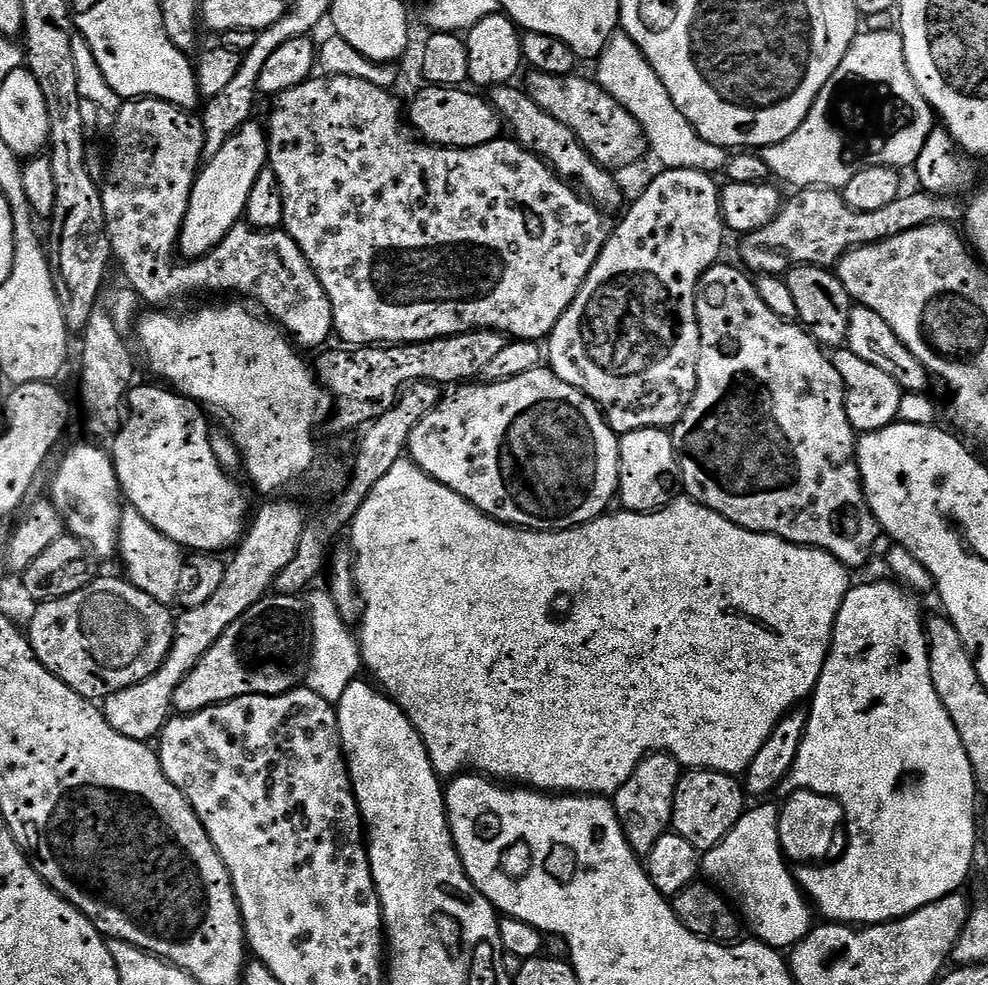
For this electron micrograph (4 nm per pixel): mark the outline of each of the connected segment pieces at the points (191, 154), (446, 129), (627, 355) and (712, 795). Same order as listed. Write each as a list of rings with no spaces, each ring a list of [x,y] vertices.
[[[141,98],[139,100],[124,102],[120,112],[114,116],[116,125],[112,128],[112,162],[110,158],[110,163],[106,168],[106,175],[102,180],[102,202],[106,210],[106,230],[108,231],[110,246],[112,247],[112,259],[117,265],[120,263],[120,268],[124,271],[125,278],[128,279],[125,280],[127,287],[136,291],[145,305],[156,304],[152,306],[168,306],[164,304],[172,304],[175,300],[184,300],[187,296],[194,295],[195,292],[237,292],[240,296],[249,296],[250,299],[257,300],[257,302],[265,308],[263,311],[267,313],[301,349],[316,347],[316,349],[319,349],[321,346],[324,346],[319,346],[319,344],[326,343],[328,335],[331,337],[334,332],[330,298],[326,298],[326,290],[322,290],[322,282],[318,282],[318,274],[314,274],[310,262],[306,262],[306,258],[302,254],[298,242],[294,242],[294,238],[290,238],[287,232],[283,230],[265,230],[251,226],[237,226],[230,229],[226,234],[226,238],[222,238],[222,242],[218,242],[218,246],[214,246],[214,250],[210,250],[205,256],[200,256],[197,260],[191,262],[180,262],[184,264],[175,264],[175,262],[172,261],[172,255],[175,257],[178,252],[177,245],[179,245],[180,231],[184,225],[184,215],[190,206],[190,194],[192,193],[192,187],[202,167],[202,157],[204,156],[204,122],[199,115],[192,115],[196,114],[174,106],[165,100]]]
[[[424,86],[406,108],[406,120],[419,139],[435,144],[438,148],[474,148],[480,149],[491,140],[501,139],[502,117],[487,99],[484,100],[475,91],[464,92],[463,87],[434,88]]]
[[[669,168],[657,171],[657,173],[657,176],[645,186],[644,193],[633,204],[631,201],[627,205],[623,213],[624,221],[613,227],[612,235],[608,237],[602,254],[598,254],[598,262],[594,262],[582,290],[576,295],[574,302],[566,310],[566,314],[558,318],[558,326],[554,326],[554,330],[546,337],[547,367],[552,369],[555,376],[562,378],[562,382],[574,386],[579,392],[585,392],[600,407],[601,412],[604,413],[604,419],[608,421],[612,431],[617,434],[643,428],[671,430],[676,427],[682,414],[686,414],[696,393],[696,371],[700,353],[700,327],[696,317],[696,287],[700,285],[702,274],[706,274],[706,270],[721,259],[720,247],[724,244],[724,236],[726,237],[724,215],[720,212],[721,185],[715,184],[712,181],[715,179],[709,173],[685,168]]]
[[[707,770],[685,771],[681,775],[678,782],[678,790],[672,799],[671,831],[678,833],[682,838],[686,838],[686,842],[690,842],[690,846],[694,846],[697,852],[703,854],[709,848],[716,848],[718,842],[722,842],[726,838],[726,834],[730,834],[730,830],[734,830],[734,826],[746,811],[744,800],[746,801],[745,789],[735,775],[727,772],[710,772]]]

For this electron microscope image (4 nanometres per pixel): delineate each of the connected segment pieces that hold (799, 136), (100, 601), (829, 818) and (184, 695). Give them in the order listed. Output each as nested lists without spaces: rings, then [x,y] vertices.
[[[861,31],[846,58],[842,58],[838,70],[830,74],[830,82],[822,86],[802,126],[798,126],[798,130],[794,130],[790,138],[772,144],[768,148],[759,149],[758,155],[766,162],[769,173],[773,177],[777,176],[775,177],[777,181],[785,180],[786,183],[793,184],[793,189],[842,190],[859,172],[867,168],[911,169],[916,163],[918,154],[922,154],[922,146],[926,146],[926,138],[934,131],[932,120],[934,121],[932,107],[926,102],[922,90],[918,90],[906,66],[904,43],[899,31]]]
[[[96,578],[85,588],[78,590],[78,594],[70,594],[66,598],[58,598],[45,604],[37,603],[35,608],[36,613],[33,614],[28,628],[26,624],[28,643],[31,644],[34,654],[42,662],[42,666],[46,666],[48,672],[54,673],[63,684],[69,684],[80,696],[85,696],[93,702],[102,702],[107,696],[118,694],[118,690],[126,690],[130,686],[140,684],[146,678],[150,678],[157,670],[164,667],[164,660],[168,653],[172,651],[172,643],[176,641],[176,622],[174,612],[171,612],[173,609],[169,605],[150,598],[150,594],[138,590],[127,578],[121,578],[121,580],[100,580],[100,578]]]
[[[804,789],[789,793],[786,799],[779,809],[779,844],[785,857],[794,864],[814,864],[824,860],[832,862],[841,858],[847,848],[847,820],[842,805],[832,796]]]
[[[269,594],[250,606],[250,610],[246,610],[246,614],[238,618],[238,622],[229,626],[222,638],[218,638],[218,642],[214,642],[214,646],[199,660],[194,670],[184,676],[183,682],[175,690],[173,709],[179,715],[192,715],[243,696],[281,696],[305,683],[311,657],[312,618],[305,601],[300,596]]]

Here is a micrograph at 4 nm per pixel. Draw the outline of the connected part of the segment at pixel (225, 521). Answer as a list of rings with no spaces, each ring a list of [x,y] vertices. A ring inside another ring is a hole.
[[[136,386],[126,397],[126,415],[120,431],[115,433],[116,445],[110,448],[123,499],[136,508],[154,530],[166,534],[166,538],[179,544],[181,549],[193,548],[191,551],[196,554],[220,554],[223,548],[235,549],[244,539],[246,521],[250,516],[248,500],[243,490],[228,477],[231,475],[220,465],[218,458],[214,458],[211,450],[214,436],[208,432],[209,417],[205,409],[175,390],[159,387]]]

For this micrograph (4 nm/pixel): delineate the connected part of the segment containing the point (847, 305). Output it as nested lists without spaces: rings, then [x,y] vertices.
[[[799,264],[786,274],[786,283],[794,297],[795,319],[825,349],[839,350],[848,342],[850,334],[850,314],[854,307],[852,296],[842,286],[835,271],[815,268],[809,264]]]

